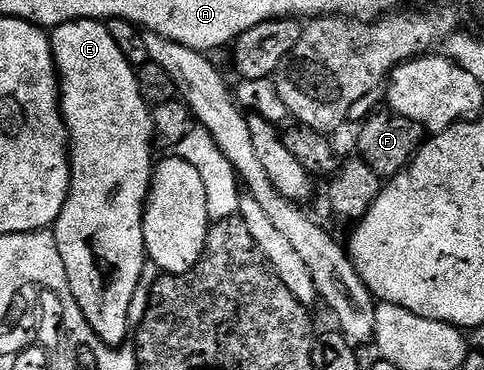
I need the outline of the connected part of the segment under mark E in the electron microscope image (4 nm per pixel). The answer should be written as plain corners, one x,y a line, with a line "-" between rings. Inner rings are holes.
83,18
67,22
55,27
51,31
50,41
52,43
52,59
56,62
56,73
60,84
60,115
64,117
64,124
68,127
68,145
70,147
70,165
72,167
72,186
68,190
68,199
58,216
54,233
56,236
56,251
62,256
62,264
66,264
66,276
70,284
70,290
78,308
82,308
82,316
94,328
94,332
103,340
107,346
120,348
129,341
130,319
132,316
132,301
134,300
135,289
138,288
139,277
142,276
142,268
146,259
144,253
144,203
148,200
148,189
152,186
152,171
154,169
154,129
153,111
148,102
142,96
138,88
136,70
122,56
118,44
114,44
114,36
110,36
107,25
103,21
94,18

